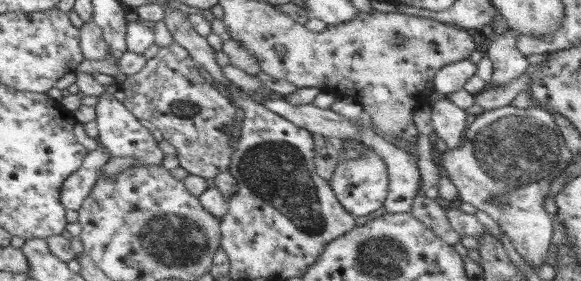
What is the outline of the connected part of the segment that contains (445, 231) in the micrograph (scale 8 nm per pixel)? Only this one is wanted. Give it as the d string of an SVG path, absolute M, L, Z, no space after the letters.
M419 180L419 185L421 185L421 188L415 194L415 198L413 198L412 217L427 226L427 229L431 229L439 239L443 239L451 246L457 245L461 238L446 219L442 209L444 203L440 202L439 199L425 196L423 180Z

